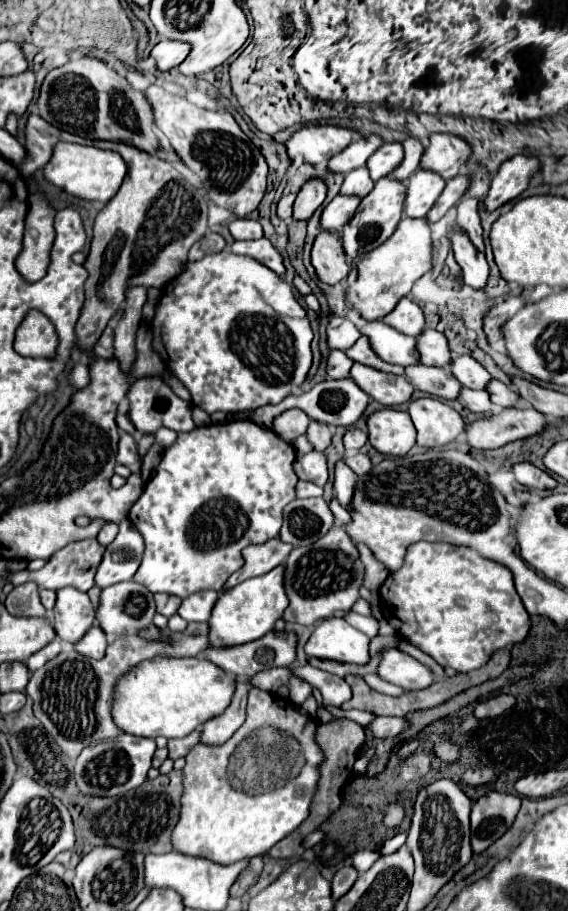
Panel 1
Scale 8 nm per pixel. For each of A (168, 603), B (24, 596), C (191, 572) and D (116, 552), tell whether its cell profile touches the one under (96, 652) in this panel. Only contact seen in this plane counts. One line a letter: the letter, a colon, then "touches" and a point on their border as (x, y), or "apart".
A: apart
B: apart
C: apart
D: apart

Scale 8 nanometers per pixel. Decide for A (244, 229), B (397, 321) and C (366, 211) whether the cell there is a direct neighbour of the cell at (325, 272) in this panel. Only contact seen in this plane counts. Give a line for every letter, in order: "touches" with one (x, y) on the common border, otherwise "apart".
A: apart
B: apart
C: touches (344, 251)

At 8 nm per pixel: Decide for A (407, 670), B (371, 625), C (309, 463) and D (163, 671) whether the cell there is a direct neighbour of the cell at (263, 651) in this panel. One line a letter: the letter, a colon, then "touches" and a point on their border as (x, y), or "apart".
A: apart
B: apart
C: apart
D: touches (218, 666)

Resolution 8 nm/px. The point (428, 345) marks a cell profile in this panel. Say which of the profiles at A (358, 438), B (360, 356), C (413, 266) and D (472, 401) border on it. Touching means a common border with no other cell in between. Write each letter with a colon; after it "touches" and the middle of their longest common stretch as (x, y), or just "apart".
A: apart
B: apart
C: apart
D: apart

